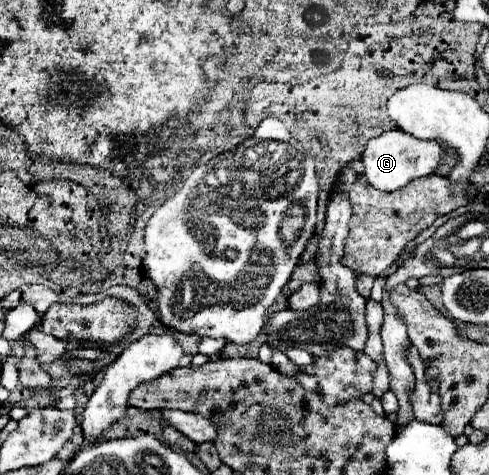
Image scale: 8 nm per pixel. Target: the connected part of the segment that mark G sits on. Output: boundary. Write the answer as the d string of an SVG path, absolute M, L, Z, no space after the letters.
M388 130L388 132L382 132L380 136L368 140L366 150L362 154L364 174L374 188L384 190L384 192L394 192L398 188L402 188L404 184L412 182L414 178L434 174L440 154L442 154L442 148L436 142L418 140L410 134L402 134L402 130Z

